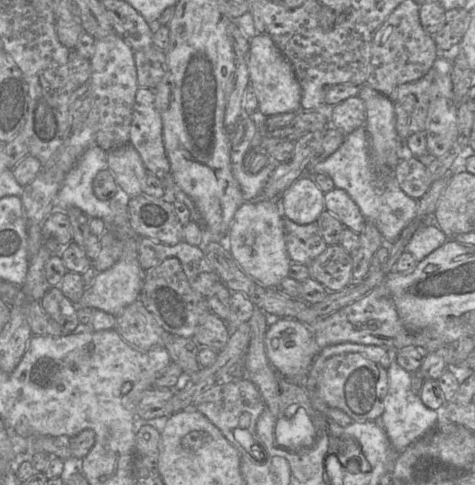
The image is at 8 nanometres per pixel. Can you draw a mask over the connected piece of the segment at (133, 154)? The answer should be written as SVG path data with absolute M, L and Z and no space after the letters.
M130 143L109 151L107 162L117 185L128 197L143 193L144 178L148 171L139 153Z

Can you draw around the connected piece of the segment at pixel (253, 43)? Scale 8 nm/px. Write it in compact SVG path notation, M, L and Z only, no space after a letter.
M257 34L250 40L248 52L248 70L250 85L258 99L257 111L263 116L301 110L301 88L295 77L291 63L274 44L267 34Z

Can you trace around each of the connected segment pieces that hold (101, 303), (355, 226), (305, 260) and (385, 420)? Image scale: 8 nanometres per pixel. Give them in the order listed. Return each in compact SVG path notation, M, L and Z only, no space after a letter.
M126 237L124 240L124 248L119 260L109 269L99 272L90 288L87 288L80 299L77 307L90 307L107 312L117 316L124 308L139 299L141 289L143 287L144 272L138 261L137 242L138 238L143 237Z
M333 188L326 192L324 203L325 209L335 215L345 228L357 234L363 230L366 220L358 206L344 190Z
M284 217L284 239L291 262L308 265L327 248L316 223L299 225Z
M394 360L387 369L388 390L384 398L384 411L379 419L383 427L393 454L402 452L409 445L432 430L440 420L441 411L436 411L426 407L419 394L411 388L411 373L404 370Z

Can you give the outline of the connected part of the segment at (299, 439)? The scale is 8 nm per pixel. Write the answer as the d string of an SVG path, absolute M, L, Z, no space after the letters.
M299 407L290 418L282 415L276 419L274 435L282 448L294 451L311 448L318 436L316 410Z

